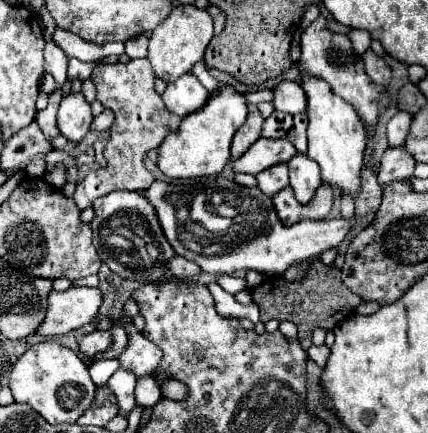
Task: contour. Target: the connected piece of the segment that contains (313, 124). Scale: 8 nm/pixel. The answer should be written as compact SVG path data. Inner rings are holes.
M301 75L301 87L305 89L307 95L307 141L309 141L309 151L307 155L319 163L321 167L321 179L331 185L339 193L349 193L357 195L361 181L359 173L363 167L363 155L365 155L365 127L353 109L351 103L345 99L333 95L331 87L313 75Z

